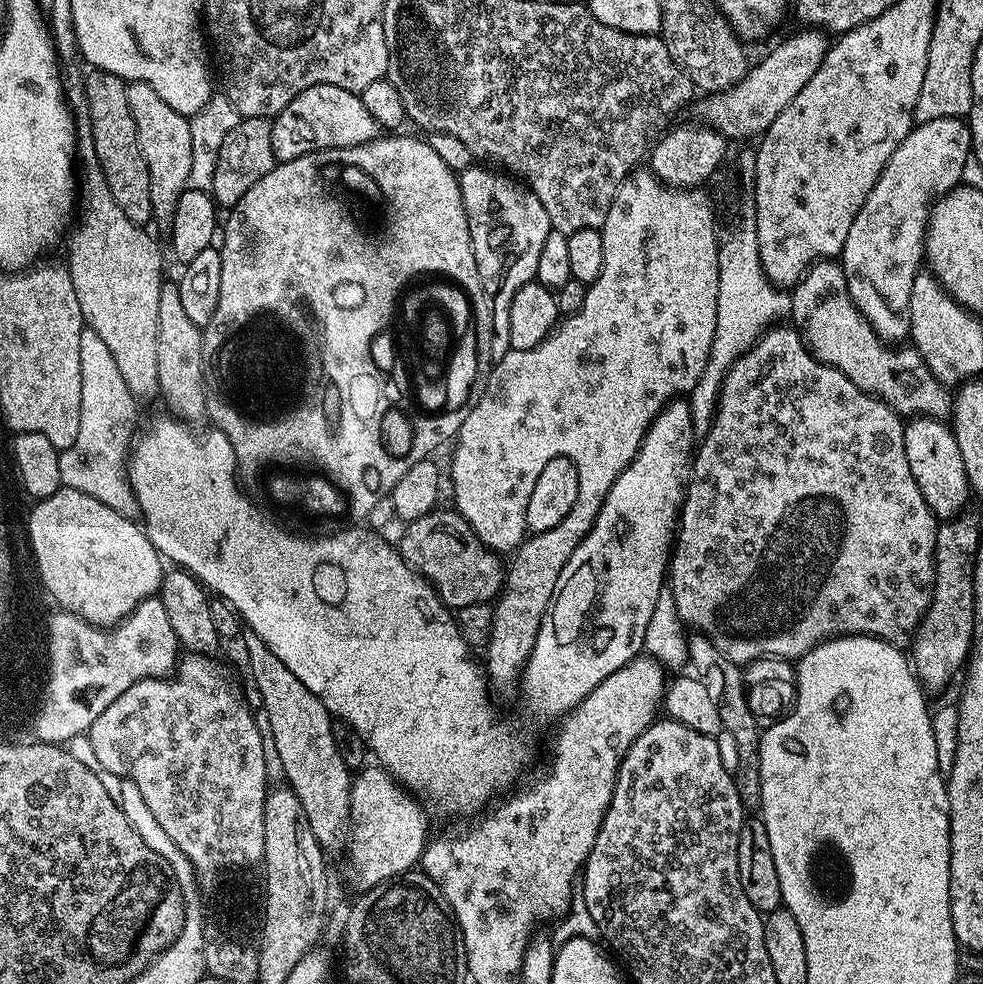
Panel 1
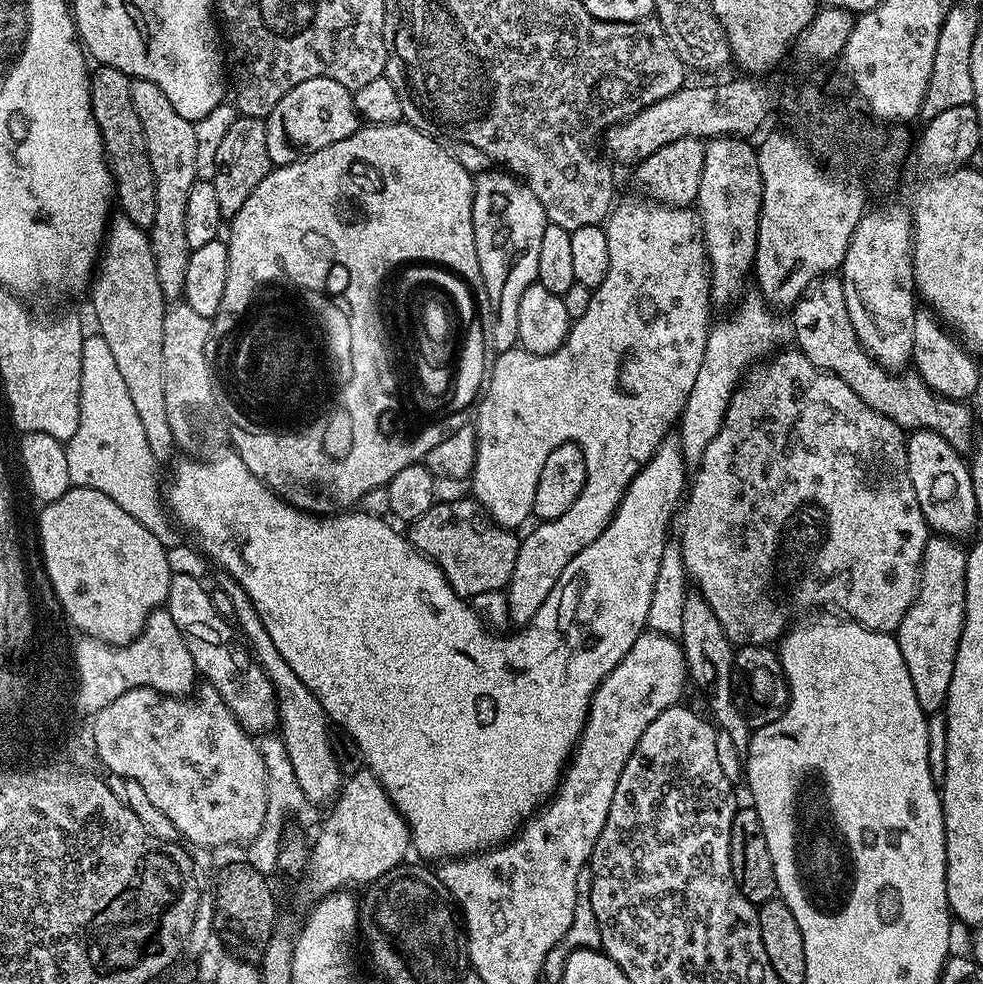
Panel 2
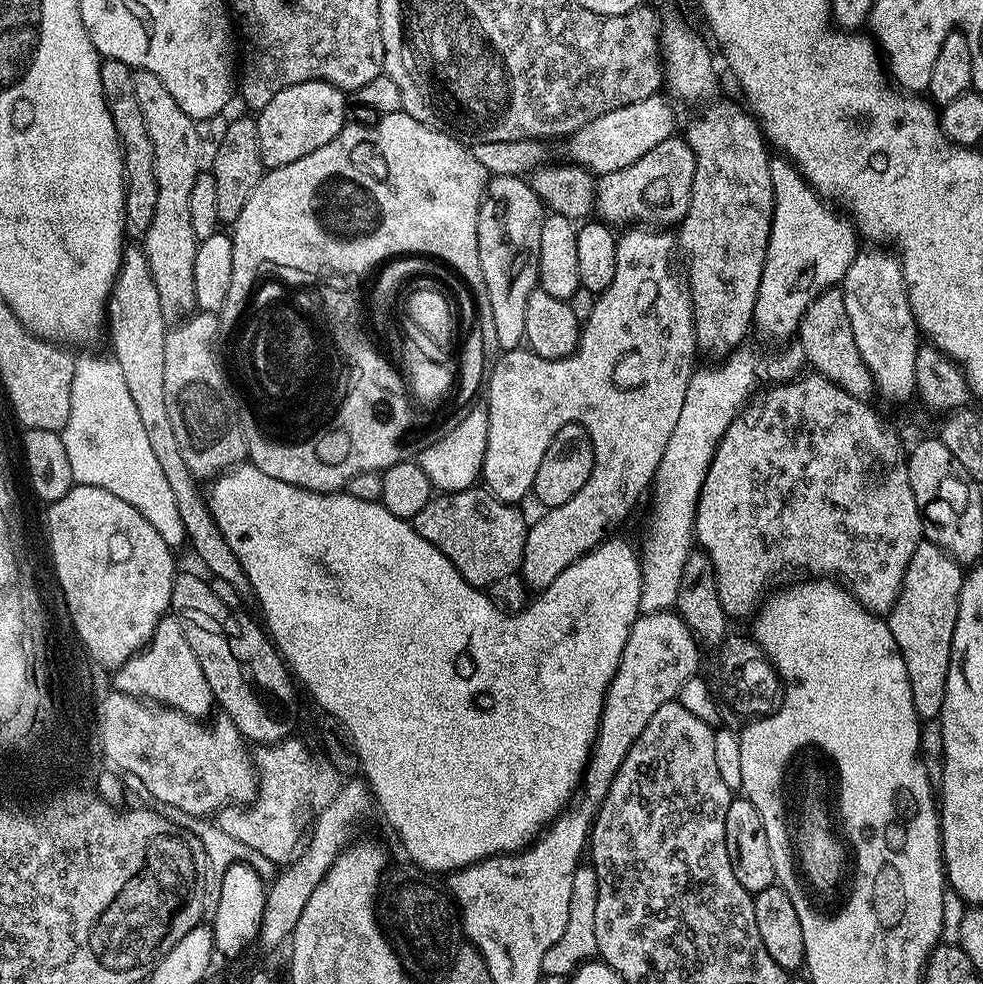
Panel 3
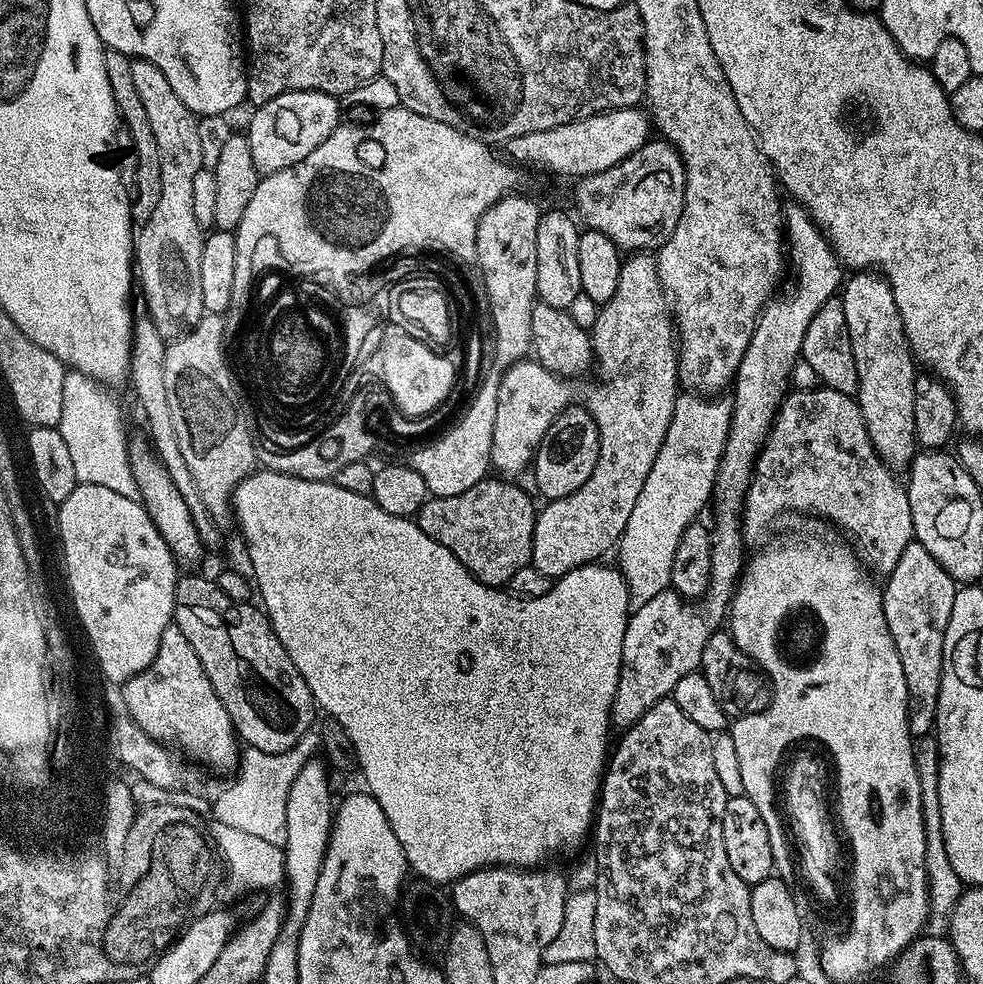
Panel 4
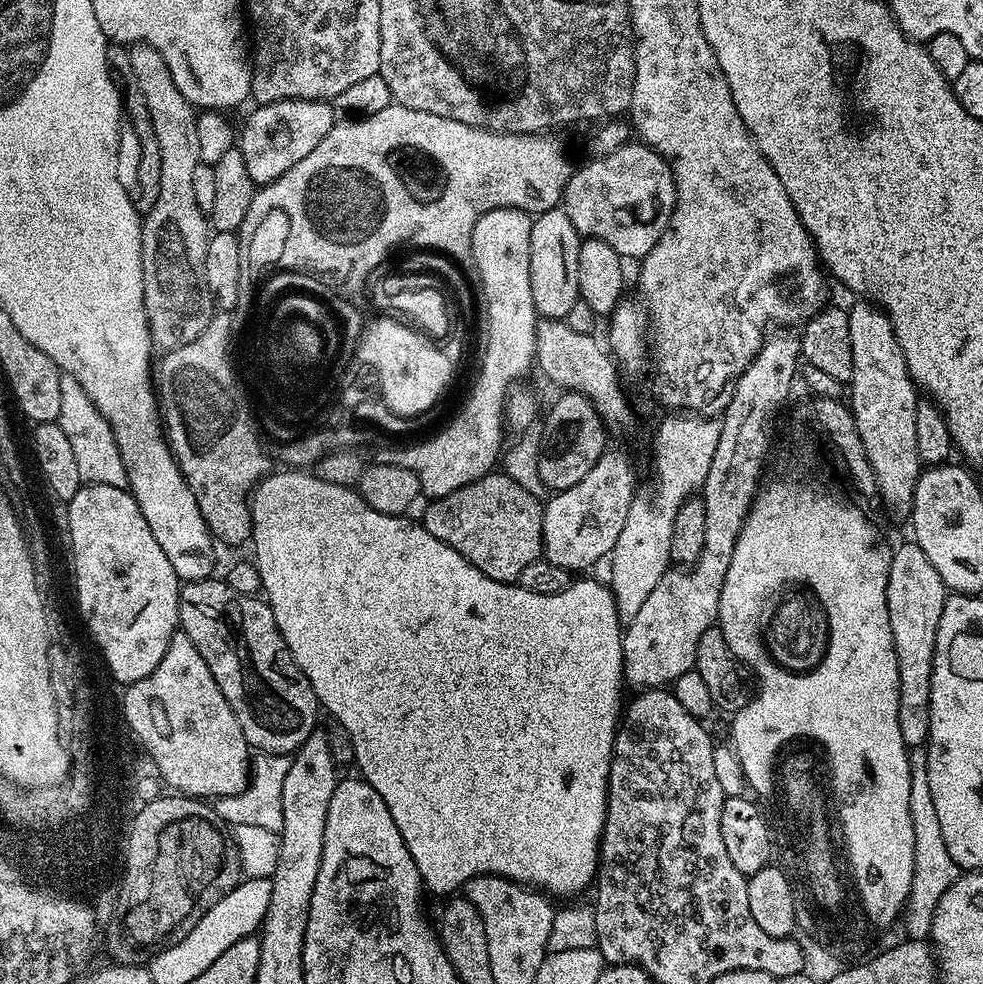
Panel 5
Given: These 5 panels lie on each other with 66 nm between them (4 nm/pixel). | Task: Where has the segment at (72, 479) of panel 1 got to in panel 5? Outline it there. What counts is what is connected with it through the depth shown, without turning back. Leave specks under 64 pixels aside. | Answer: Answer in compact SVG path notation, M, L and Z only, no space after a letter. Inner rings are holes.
M61 375L60 389L62 390L62 402L58 423L70 442L75 465L78 466L83 483L127 488L128 479L126 470L122 466L122 456L106 418L102 418L102 414L94 406L94 402L90 402L90 398L86 398L86 390L82 390L82 386L78 386L78 382L74 382L74 378Z

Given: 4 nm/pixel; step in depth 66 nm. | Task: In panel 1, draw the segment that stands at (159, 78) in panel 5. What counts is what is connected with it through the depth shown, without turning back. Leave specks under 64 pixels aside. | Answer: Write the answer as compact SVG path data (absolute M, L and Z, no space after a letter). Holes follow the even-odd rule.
M133 80L128 84L126 98L130 102L130 114L134 114L134 130L138 130L138 146L150 170L150 202L154 202L153 217L157 221L171 221L178 200L192 178L192 121L178 114L146 82Z

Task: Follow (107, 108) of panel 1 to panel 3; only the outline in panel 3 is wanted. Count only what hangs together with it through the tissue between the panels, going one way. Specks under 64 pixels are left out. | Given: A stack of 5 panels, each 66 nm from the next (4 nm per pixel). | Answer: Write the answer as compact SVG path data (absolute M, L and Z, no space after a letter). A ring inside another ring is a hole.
M117 60L100 61L100 77L102 78L102 94L106 98L106 106L110 110L110 118L114 120L114 130L120 139L120 146L124 154L124 219L129 229L137 228L137 233L144 233L150 226L150 222L154 222L154 205L158 203L158 178L154 178L154 146L150 142L150 134L146 134L146 118L142 118L142 109L138 107L138 97L134 95L134 78L132 77L133 69L126 66L126 62L118 62Z

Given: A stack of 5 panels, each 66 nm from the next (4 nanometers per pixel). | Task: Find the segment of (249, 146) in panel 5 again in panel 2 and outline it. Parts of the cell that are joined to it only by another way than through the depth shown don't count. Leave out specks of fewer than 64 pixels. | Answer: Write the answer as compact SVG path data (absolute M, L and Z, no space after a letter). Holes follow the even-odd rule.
M306 78L306 82L298 82L294 90L290 90L274 106L274 110L264 120L266 126L266 154L270 154L273 165L289 164L301 160L303 156L314 154L326 146L334 146L334 142L342 142L350 138L358 127L356 107L352 101L353 89L342 86L342 82L334 82L334 78Z

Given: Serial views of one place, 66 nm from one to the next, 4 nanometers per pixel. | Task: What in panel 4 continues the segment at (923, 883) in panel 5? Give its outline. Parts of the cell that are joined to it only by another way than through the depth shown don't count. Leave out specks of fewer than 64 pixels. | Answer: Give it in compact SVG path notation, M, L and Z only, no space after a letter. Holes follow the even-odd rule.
M917 757L916 769L919 774L919 786L922 788L923 822L926 830L926 868L928 874L929 918L926 932L929 936L947 937L949 918L954 906L961 896L964 883L958 878L954 868L950 866L950 858L946 855L945 840L942 838L941 803L938 802L938 766L939 757Z

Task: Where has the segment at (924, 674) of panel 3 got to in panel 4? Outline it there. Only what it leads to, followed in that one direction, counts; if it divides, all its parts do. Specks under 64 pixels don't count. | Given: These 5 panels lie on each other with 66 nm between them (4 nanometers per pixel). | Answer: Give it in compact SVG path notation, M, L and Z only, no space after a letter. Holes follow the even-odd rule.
M910 543L902 550L898 566L887 573L882 584L882 610L886 614L886 626L894 638L898 658L902 658L902 674L906 674L906 694L908 695L908 725L913 737L931 737L936 727L938 714L938 690L942 686L942 642L946 634L946 622L950 622L950 609L954 607L954 594L958 587L955 580L938 566L934 554L926 546Z

